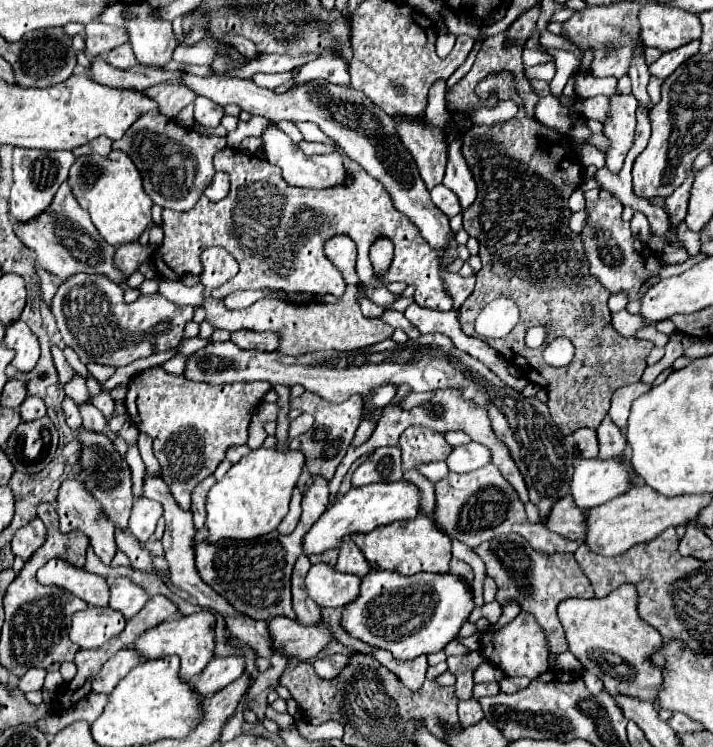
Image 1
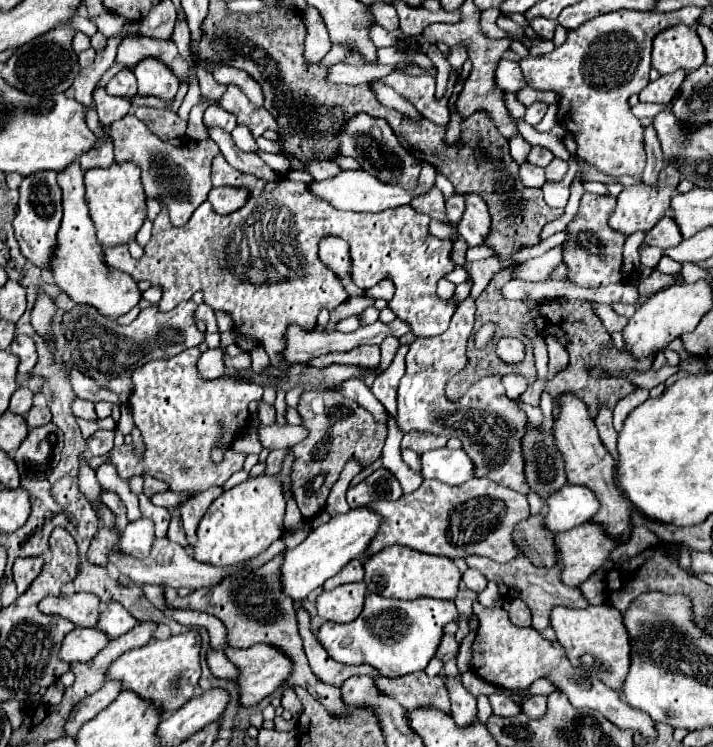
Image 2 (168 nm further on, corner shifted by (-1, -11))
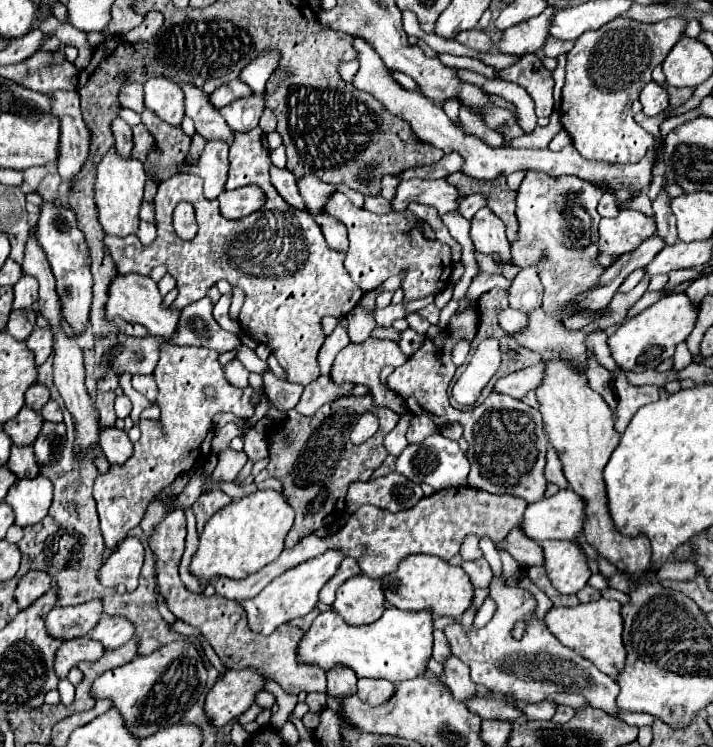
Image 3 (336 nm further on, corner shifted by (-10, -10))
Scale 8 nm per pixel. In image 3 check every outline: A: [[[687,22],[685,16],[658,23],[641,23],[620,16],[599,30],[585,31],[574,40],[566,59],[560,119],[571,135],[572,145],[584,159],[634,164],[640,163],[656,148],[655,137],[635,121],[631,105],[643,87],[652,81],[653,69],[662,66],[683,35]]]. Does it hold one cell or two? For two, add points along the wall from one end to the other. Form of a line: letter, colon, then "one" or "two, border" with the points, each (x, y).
A: one

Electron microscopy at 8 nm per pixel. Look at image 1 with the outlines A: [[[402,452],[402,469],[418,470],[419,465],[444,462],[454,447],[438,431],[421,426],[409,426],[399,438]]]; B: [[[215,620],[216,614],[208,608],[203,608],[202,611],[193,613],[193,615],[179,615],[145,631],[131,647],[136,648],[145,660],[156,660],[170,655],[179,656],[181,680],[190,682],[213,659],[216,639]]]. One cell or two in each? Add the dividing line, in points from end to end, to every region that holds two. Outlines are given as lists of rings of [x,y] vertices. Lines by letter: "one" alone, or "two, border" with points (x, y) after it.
A: one
B: one

